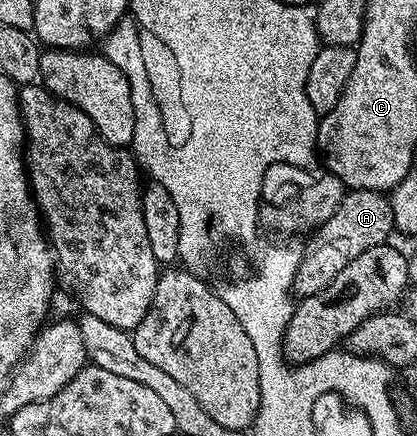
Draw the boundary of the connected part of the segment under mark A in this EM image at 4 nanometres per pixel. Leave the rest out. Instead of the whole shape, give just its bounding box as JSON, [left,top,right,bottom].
[294,190,395,298]

